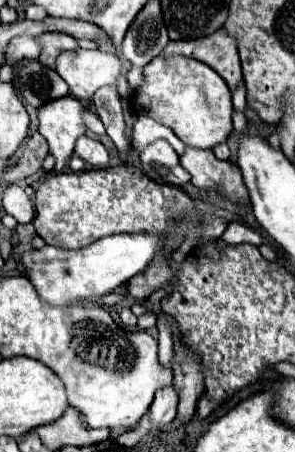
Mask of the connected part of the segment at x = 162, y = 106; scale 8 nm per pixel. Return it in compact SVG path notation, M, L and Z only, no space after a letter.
M159 55L149 61L143 69L143 83L133 95L133 105L135 103L145 111L145 115L169 127L187 147L213 149L233 131L233 105L227 83L209 65L191 57Z

